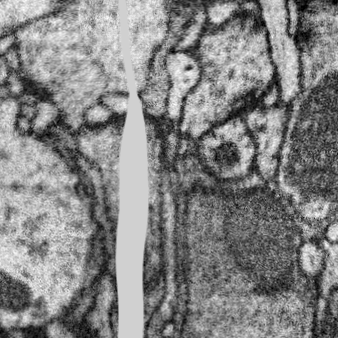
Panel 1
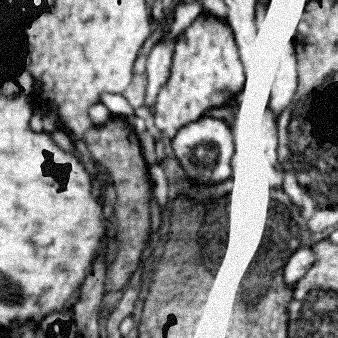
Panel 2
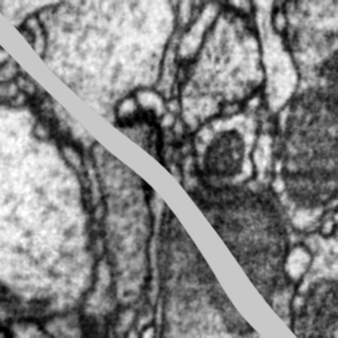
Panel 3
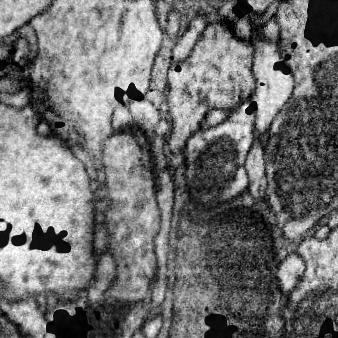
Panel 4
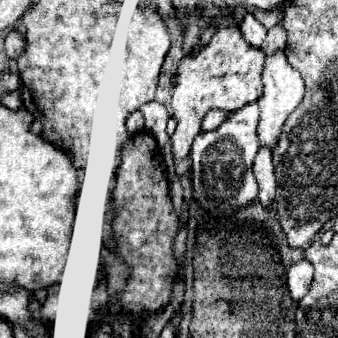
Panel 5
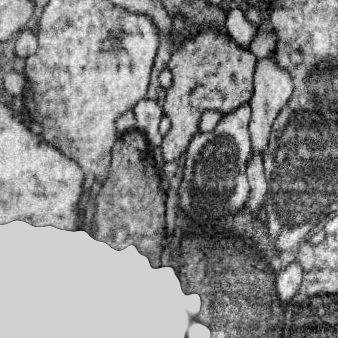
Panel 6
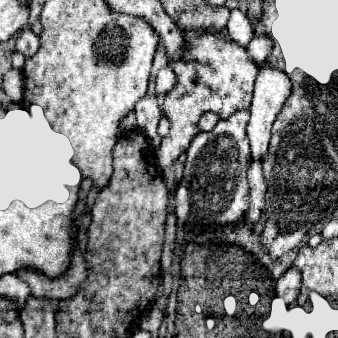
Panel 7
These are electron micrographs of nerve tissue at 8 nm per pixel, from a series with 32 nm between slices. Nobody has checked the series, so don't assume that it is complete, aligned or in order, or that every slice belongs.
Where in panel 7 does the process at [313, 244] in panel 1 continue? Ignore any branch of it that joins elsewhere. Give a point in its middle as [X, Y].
[290, 283]

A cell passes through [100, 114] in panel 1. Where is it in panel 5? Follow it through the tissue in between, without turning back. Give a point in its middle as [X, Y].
[136, 122]

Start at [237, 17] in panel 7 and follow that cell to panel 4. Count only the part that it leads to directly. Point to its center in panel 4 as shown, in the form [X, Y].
[243, 29]

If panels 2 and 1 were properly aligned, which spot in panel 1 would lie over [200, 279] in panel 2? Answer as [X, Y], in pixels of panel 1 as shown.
[235, 280]

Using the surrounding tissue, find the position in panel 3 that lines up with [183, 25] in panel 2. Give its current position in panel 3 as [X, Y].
[209, 19]

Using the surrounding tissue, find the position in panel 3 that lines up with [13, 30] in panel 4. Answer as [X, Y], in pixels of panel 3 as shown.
[21, 23]

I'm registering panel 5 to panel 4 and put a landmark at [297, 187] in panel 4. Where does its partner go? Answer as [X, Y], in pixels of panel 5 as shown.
[305, 189]

